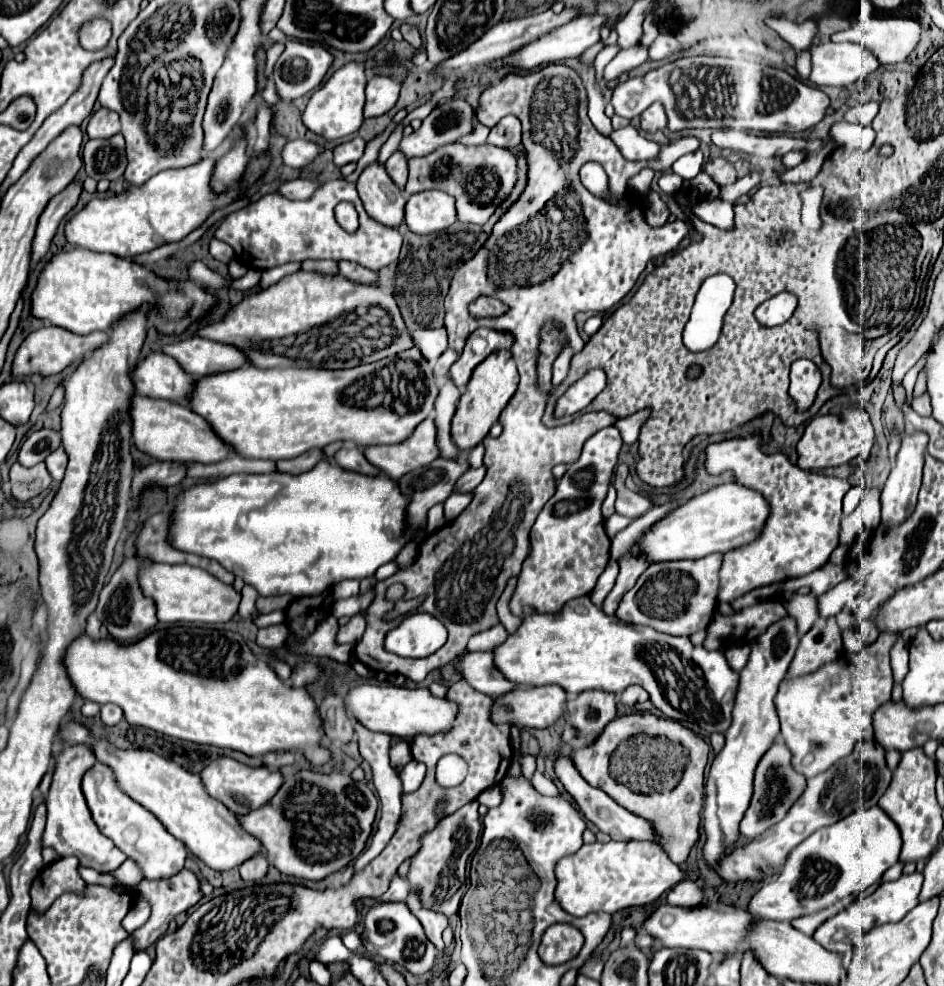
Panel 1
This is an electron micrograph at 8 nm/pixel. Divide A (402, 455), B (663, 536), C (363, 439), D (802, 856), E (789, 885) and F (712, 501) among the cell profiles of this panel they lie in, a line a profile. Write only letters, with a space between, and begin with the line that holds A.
A
B F
C
D E

